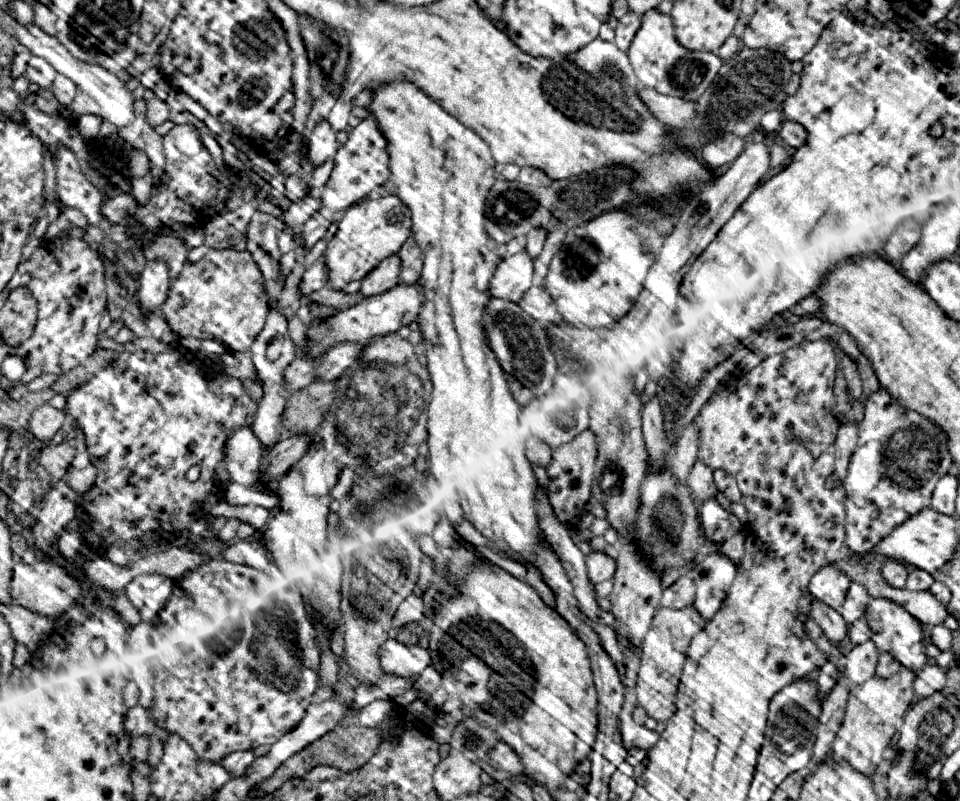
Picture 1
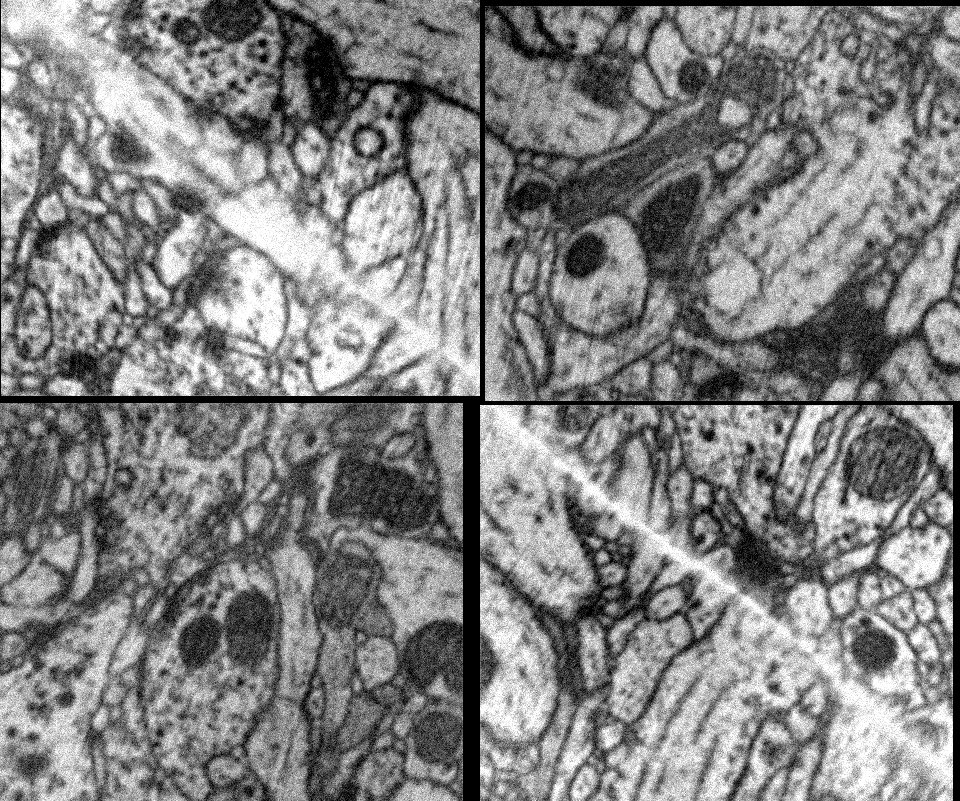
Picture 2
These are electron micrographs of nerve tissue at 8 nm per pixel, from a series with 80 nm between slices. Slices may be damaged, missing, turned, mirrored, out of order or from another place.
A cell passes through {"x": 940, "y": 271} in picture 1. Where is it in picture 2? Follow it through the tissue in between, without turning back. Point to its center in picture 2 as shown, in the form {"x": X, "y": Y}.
{"x": 953, "y": 342}

